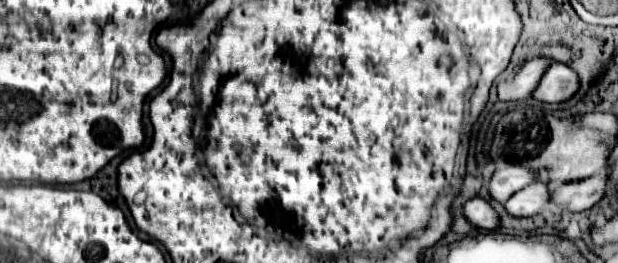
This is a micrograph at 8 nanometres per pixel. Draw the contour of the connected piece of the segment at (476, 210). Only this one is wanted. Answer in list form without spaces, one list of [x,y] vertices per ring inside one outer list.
[[[474,198],[474,200],[466,202],[464,214],[466,214],[468,222],[472,222],[474,226],[484,228],[484,230],[496,230],[500,224],[498,212],[482,198]]]

